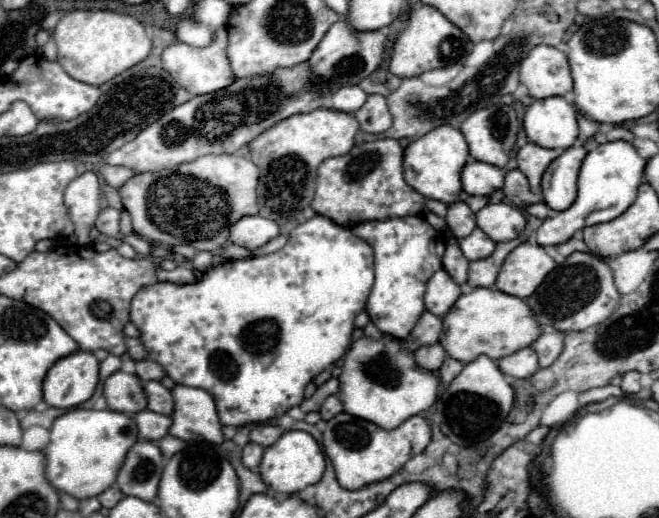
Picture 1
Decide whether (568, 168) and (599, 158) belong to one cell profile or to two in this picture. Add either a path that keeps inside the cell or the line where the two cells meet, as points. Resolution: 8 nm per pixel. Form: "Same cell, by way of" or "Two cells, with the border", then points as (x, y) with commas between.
Two cells, with the border (557, 212), (569, 209), (570, 205), (576, 200), (580, 167), (582, 166), (582, 161), (584, 161), (589, 153), (589, 149)

